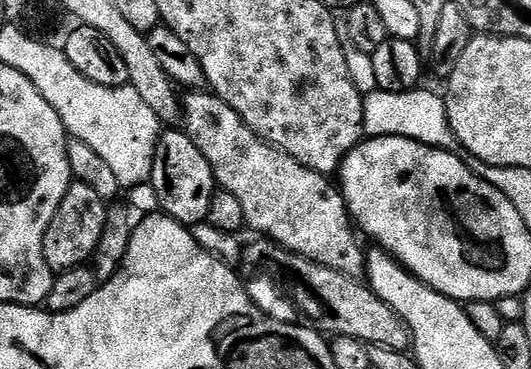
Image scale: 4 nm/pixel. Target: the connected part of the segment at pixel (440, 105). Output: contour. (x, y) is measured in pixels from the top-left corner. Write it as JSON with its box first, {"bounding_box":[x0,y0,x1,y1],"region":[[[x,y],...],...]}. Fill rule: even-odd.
{"bounding_box":[364,88,460,150],"region":[[[417,88],[410,92],[386,92],[377,90],[364,100],[364,133],[370,138],[385,136],[402,136],[410,140],[418,140],[427,146],[439,150],[460,150],[460,142],[448,123],[448,108],[443,97],[440,98],[432,90]]]}

